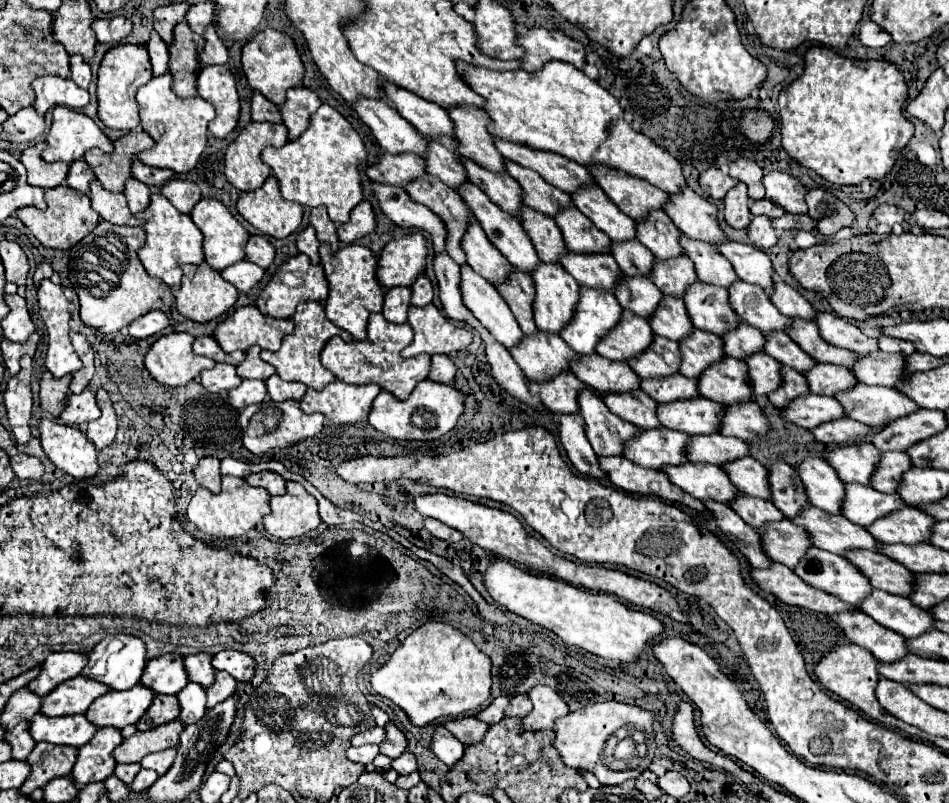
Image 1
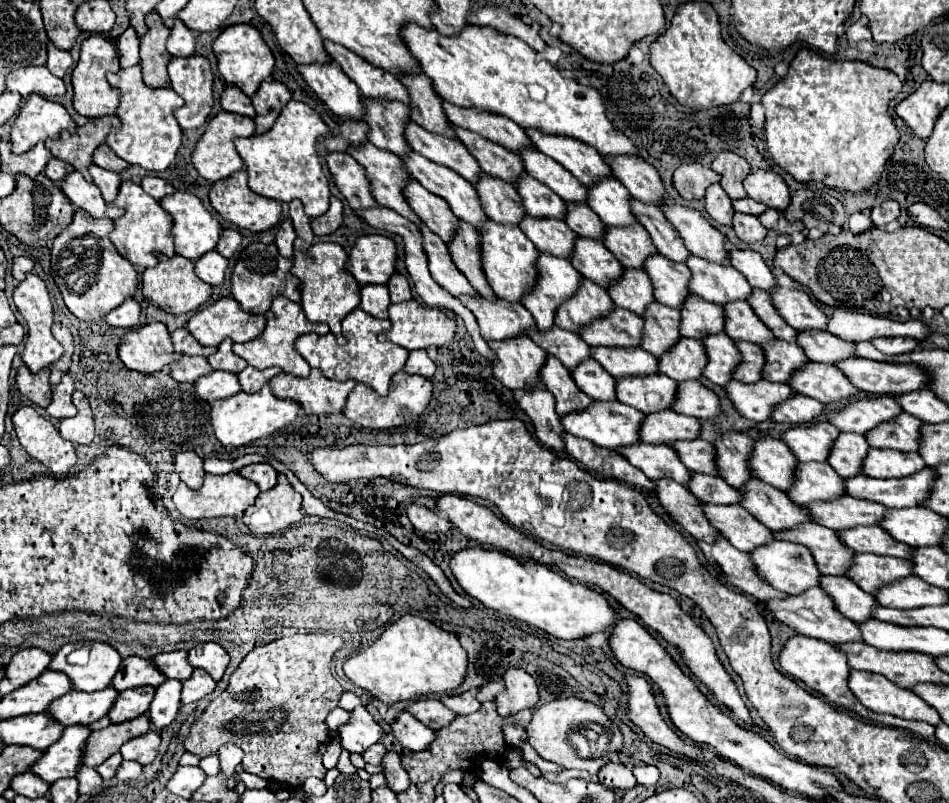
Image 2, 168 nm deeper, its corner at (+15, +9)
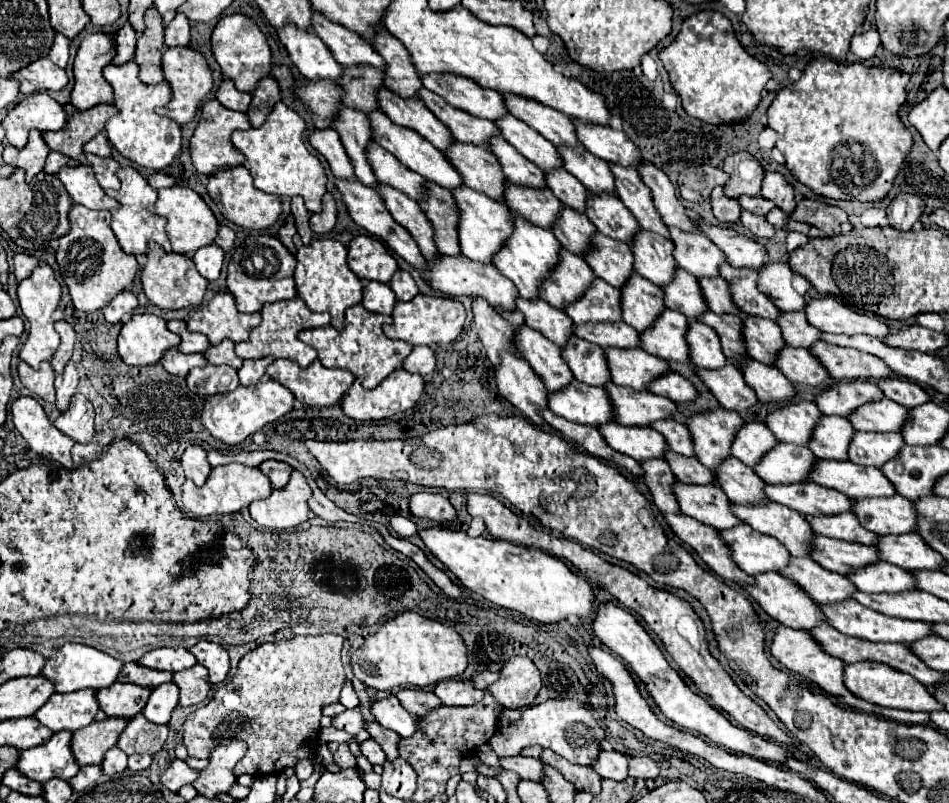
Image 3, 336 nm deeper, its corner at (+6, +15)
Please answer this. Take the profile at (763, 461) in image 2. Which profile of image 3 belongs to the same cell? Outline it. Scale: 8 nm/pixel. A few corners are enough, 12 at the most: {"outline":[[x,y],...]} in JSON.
{"outline":[[744,423],[730,453],[756,465],[778,439],[764,423]]}

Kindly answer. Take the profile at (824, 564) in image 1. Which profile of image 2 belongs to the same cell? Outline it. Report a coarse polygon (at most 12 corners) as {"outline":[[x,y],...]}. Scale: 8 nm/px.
{"outline":[[801,543],[751,551],[757,571],[779,591],[821,587],[821,571]]}

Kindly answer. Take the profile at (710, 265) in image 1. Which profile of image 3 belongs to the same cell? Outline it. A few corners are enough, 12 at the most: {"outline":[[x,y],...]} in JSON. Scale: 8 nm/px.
{"outline":[[610,165],[618,199],[640,227],[666,237],[638,171]]}

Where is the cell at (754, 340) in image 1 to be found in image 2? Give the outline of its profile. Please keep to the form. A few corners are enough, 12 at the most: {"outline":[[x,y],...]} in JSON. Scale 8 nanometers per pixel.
{"outline":[[691,295],[681,335],[703,341],[725,333],[721,305]]}

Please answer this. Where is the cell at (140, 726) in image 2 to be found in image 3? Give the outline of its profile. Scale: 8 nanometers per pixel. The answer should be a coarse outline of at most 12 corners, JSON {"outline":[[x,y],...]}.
{"outline":[[108,717],[72,735],[80,767],[100,765],[126,719]]}

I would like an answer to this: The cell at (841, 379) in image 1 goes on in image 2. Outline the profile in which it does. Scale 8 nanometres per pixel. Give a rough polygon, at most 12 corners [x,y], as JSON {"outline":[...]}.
{"outline":[[795,343],[763,347],[763,379],[787,383],[811,363]]}

